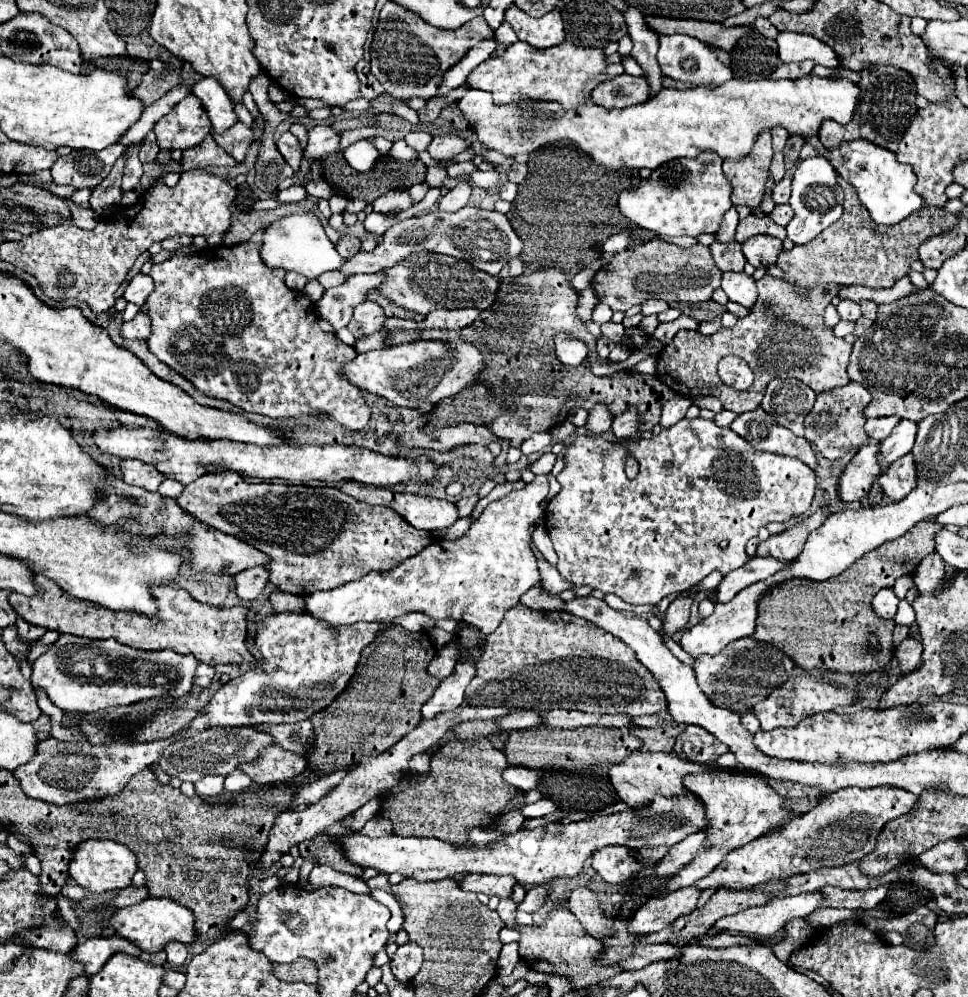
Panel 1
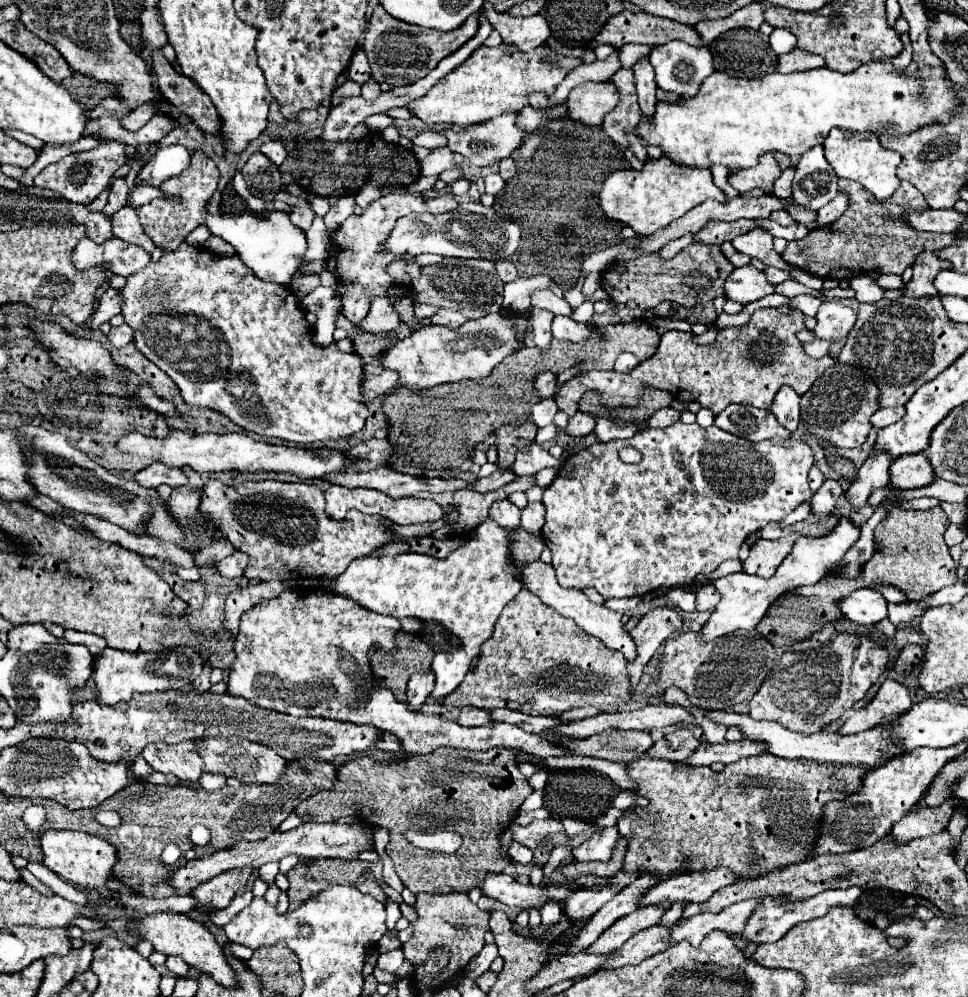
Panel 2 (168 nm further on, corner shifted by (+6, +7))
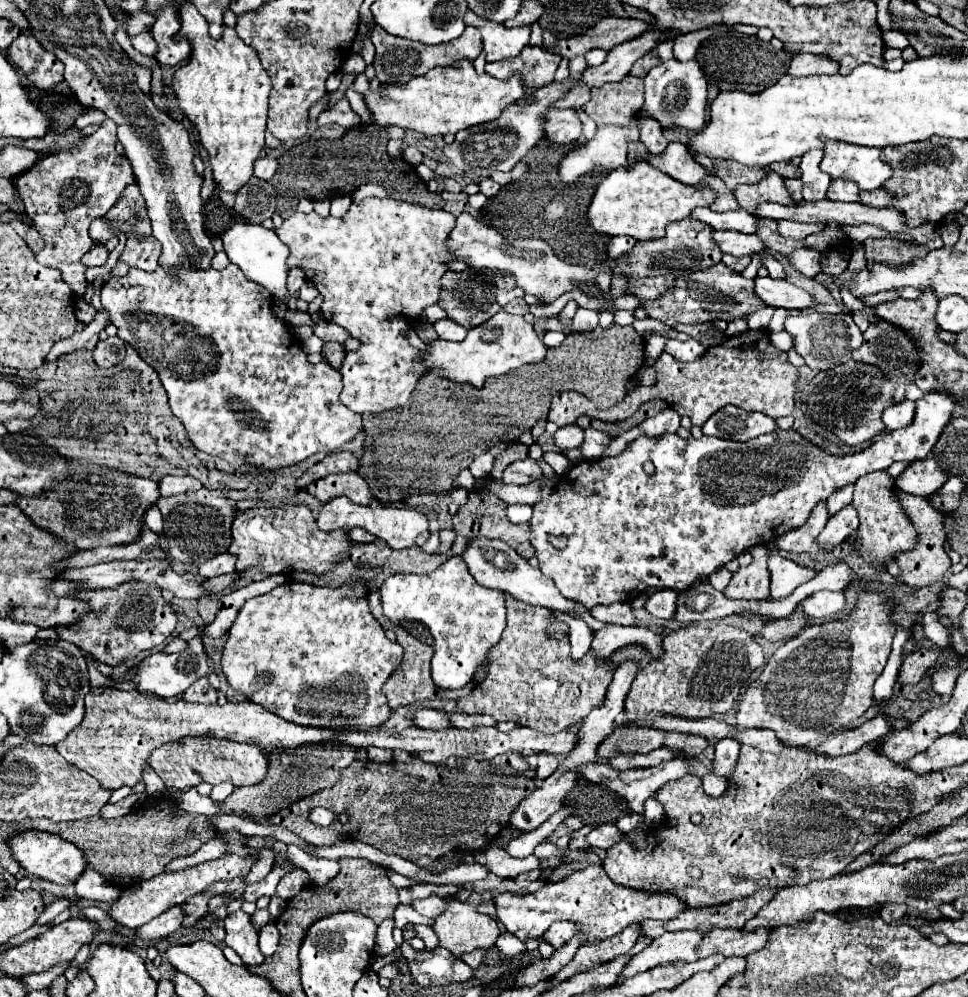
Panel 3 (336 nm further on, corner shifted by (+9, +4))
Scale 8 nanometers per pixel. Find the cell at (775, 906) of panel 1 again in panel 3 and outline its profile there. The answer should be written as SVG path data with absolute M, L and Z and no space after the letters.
M668 931L654 939L644 951L634 955L618 981L634 977L636 973L648 971L662 963L670 961L686 961L692 963L698 959L698 943L706 939L708 931Z

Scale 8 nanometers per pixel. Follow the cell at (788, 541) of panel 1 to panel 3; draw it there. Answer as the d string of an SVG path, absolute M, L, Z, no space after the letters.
M758 545L750 549L752 563L740 567L724 595L728 599L766 599L770 595L770 573L768 573L768 547Z

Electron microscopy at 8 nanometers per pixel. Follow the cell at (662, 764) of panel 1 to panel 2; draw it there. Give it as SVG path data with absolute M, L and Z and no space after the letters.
M763 752L759 756L749 756L727 764L725 770L719 774L715 774L709 766L675 766L669 760L649 760L645 756L627 764L627 774L639 784L635 794L649 798L649 806L631 806L617 822L619 834L629 840L623 860L625 872L645 872L657 878L667 878L675 874L709 872L725 866L739 880L749 880L773 870L781 870L789 864L805 862L819 834L817 822L821 822L823 806L827 802L843 800L845 796L859 792L863 778L869 774L869 766L831 764L815 760L783 760L775 758L769 752Z

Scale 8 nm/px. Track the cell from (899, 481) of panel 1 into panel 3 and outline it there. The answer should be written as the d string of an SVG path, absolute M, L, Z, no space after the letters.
M926 457L910 463L896 479L896 487L910 495L930 497L946 483L946 479L946 473L936 465L936 461L932 457Z

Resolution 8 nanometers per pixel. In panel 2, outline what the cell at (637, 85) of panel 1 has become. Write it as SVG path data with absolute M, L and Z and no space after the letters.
M609 82L601 84L583 84L567 96L567 114L573 122L585 126L599 126L603 116L611 112L617 104L617 90Z

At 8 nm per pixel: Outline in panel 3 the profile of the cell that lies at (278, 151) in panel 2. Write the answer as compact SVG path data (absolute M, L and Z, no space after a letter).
M260 157L254 163L254 175L258 179L272 179L276 169L278 169L278 161L274 157Z

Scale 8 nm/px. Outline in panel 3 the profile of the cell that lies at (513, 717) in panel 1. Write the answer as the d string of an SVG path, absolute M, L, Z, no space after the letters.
M418 709L414 715L414 725L422 729L444 731L450 729L450 715L438 709Z

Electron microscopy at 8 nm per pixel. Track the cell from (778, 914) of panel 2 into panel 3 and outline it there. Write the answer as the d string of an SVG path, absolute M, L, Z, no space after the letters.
M758 927L758 931L744 931L744 929L712 929L708 937L702 941L698 949L698 957L704 959L716 951L730 955L746 957L754 951L760 951L766 945L766 939L770 939L768 927Z

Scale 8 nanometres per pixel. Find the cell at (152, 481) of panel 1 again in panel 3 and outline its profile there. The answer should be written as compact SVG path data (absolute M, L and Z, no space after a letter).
M166 475L166 477L158 479L158 489L160 489L160 495L164 495L164 497L196 491L200 487L202 487L202 483L190 475Z

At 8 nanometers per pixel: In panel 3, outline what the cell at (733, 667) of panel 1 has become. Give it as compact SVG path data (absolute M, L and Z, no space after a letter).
M698 625L682 627L662 639L662 651L664 651L662 659L650 661L646 669L642 669L632 683L632 689L626 697L626 719L628 721L636 721L648 713L650 715L666 713L666 715L680 715L680 717L692 717L692 719L726 713L734 709L750 675L756 669L760 669L766 661L764 651L756 643L756 639L750 633L738 627L732 627L732 625L716 625L708 629L698 627Z

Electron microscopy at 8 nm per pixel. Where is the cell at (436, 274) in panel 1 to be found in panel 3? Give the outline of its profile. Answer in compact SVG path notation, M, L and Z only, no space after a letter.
M466 267L464 271L446 271L446 275L442 275L442 287L442 299L438 301L438 305L448 313L452 321L460 323L466 329L478 327L500 311L500 305L496 301L496 285L488 281L480 271L474 271L470 267Z

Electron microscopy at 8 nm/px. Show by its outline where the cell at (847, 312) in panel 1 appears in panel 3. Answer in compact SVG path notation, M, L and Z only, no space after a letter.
M804 311L798 317L788 317L784 329L792 335L796 351L804 357L806 365L812 369L830 369L840 363L846 363L852 357L852 351L862 343L862 331L852 321L850 313L812 313Z

